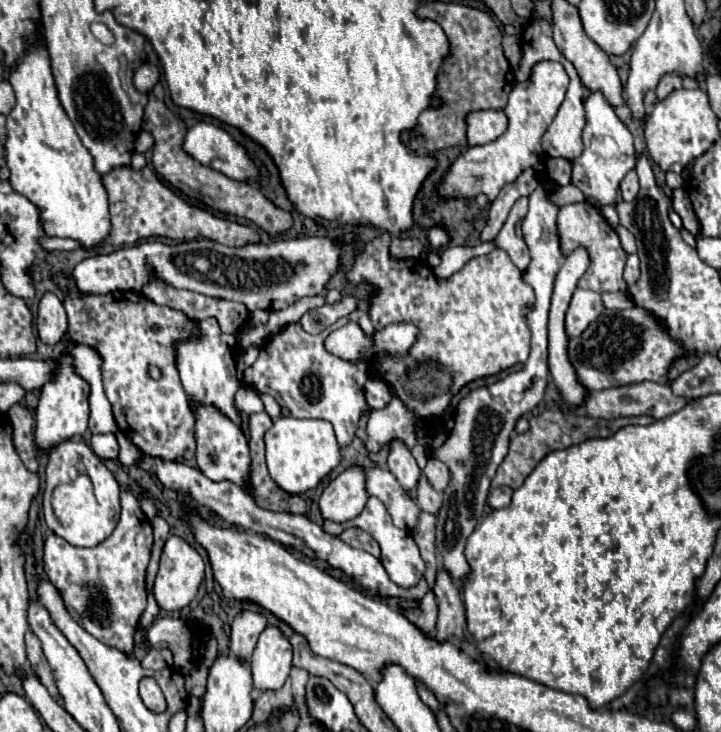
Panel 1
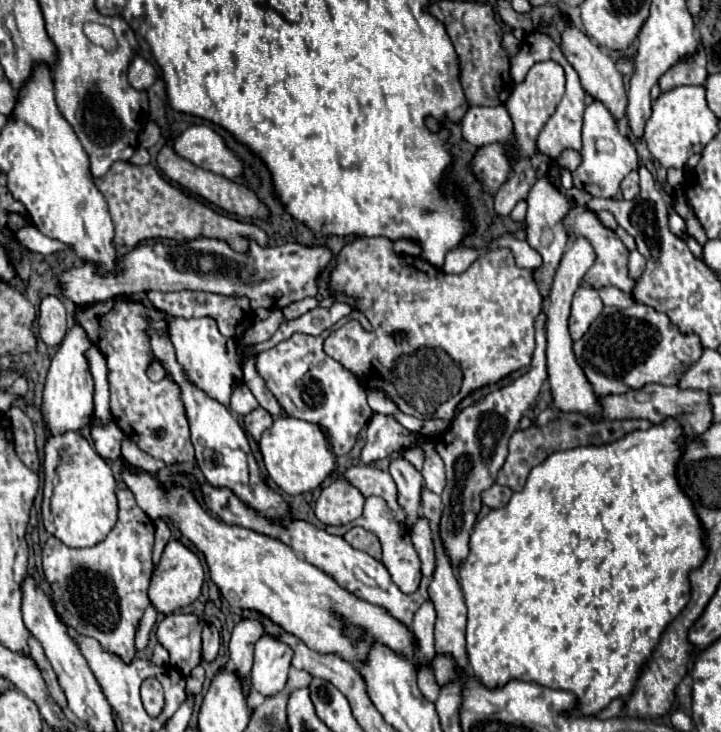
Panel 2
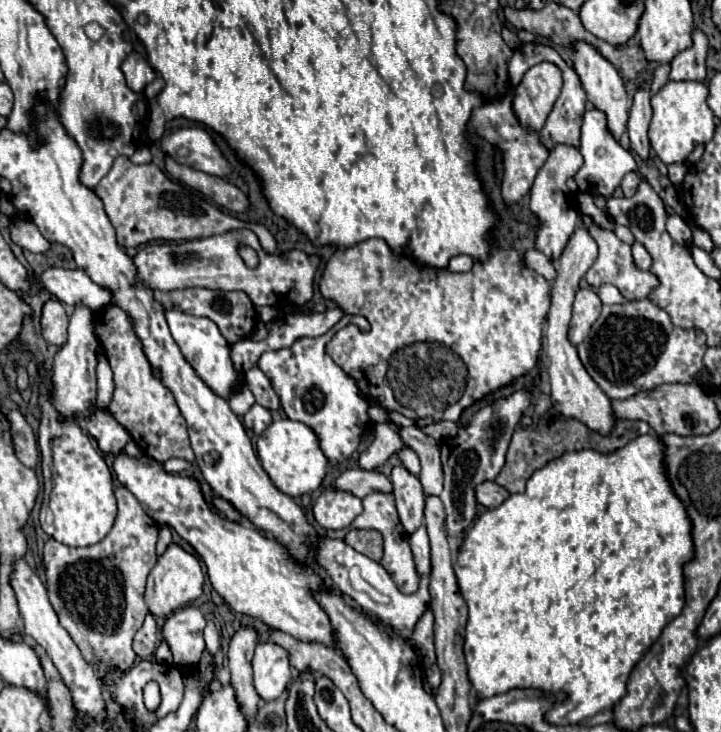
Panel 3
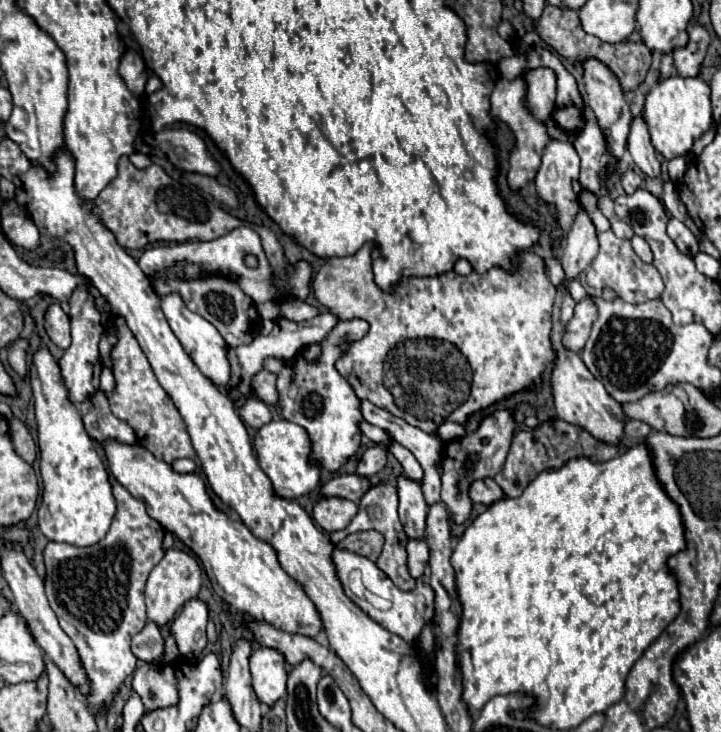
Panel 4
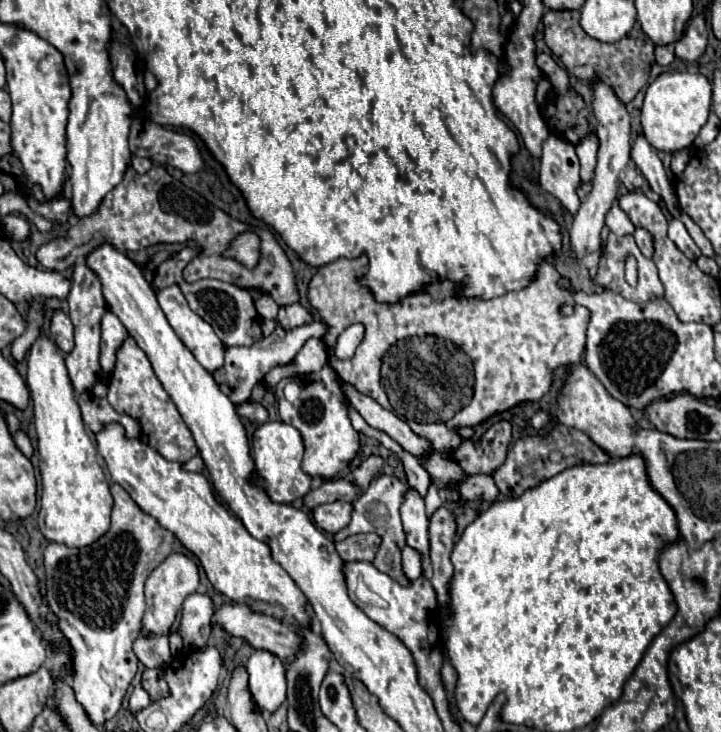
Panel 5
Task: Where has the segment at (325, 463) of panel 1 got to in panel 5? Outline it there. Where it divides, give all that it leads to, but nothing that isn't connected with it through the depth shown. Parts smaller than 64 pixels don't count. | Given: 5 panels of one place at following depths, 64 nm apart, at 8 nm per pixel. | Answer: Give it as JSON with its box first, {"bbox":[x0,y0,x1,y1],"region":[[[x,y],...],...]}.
{"bbox":[250,422,312,504],"region":[[[266,422],[256,428],[252,436],[252,460],[254,460],[254,476],[250,482],[258,488],[262,488],[272,502],[290,504],[296,498],[302,498],[310,490],[312,478],[306,476],[300,468],[304,454],[304,444],[300,438],[300,432],[284,422]]]}

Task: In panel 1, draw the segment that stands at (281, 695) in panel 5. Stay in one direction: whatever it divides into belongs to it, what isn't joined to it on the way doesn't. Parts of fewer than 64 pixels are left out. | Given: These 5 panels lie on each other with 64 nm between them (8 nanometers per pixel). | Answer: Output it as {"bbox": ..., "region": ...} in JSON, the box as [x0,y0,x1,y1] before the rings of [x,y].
{"bbox":[252,628,292,690],"region":[[[266,628],[254,648],[252,660],[254,688],[280,690],[292,668],[292,646],[278,628]]]}

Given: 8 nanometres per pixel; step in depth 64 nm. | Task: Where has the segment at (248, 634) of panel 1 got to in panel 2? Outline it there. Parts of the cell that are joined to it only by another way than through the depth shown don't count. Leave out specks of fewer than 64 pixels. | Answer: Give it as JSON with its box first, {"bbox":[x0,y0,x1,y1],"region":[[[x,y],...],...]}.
{"bbox":[230,620,264,694],"region":[[[242,620],[236,624],[232,630],[232,640],[230,640],[230,664],[234,672],[242,678],[244,682],[244,694],[250,694],[250,672],[252,672],[252,652],[260,636],[264,634],[262,624],[256,620]]]}

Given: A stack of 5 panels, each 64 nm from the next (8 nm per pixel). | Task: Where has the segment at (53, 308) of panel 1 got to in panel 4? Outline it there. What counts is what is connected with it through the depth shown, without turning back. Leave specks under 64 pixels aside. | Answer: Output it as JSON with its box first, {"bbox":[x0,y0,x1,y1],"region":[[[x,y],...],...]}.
{"bbox":[46,304,70,350],"region":[[[52,304],[46,312],[46,332],[50,340],[66,350],[70,346],[70,318],[64,314],[60,304]]]}

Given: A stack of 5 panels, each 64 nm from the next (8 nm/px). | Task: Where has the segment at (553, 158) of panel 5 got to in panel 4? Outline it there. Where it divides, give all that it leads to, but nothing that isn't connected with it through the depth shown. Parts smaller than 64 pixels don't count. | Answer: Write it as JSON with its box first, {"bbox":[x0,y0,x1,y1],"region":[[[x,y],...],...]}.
{"bbox":[536,140,580,236],"region":[[[550,140],[546,144],[544,154],[542,154],[542,164],[540,164],[538,174],[536,174],[536,188],[538,188],[538,196],[544,202],[554,204],[556,210],[558,210],[558,226],[560,226],[560,230],[556,230],[556,236],[562,236],[562,232],[570,228],[574,216],[580,210],[580,200],[572,190],[572,182],[578,180],[578,170],[580,170],[580,158],[578,158],[572,142]]]}

